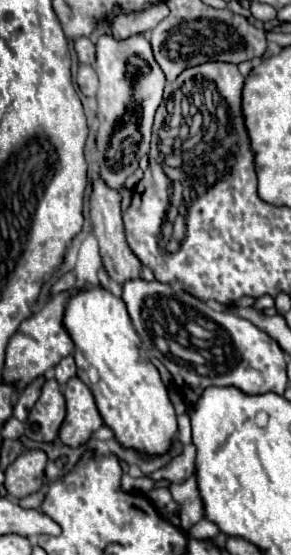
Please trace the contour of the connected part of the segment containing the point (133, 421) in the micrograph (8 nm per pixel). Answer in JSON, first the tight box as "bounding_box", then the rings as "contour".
{"bounding_box":[63,285,177,455],"contour":[[[85,285],[69,297],[63,327],[73,339],[77,377],[91,389],[103,423],[113,429],[123,447],[133,447],[147,455],[161,455],[177,435],[175,409],[155,365],[141,349],[141,339],[131,323],[121,297],[99,285]]]}

